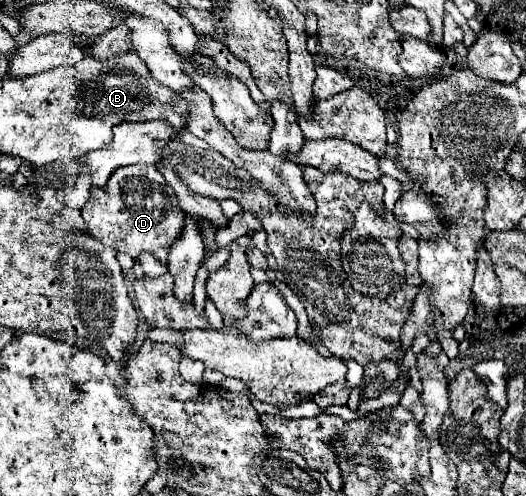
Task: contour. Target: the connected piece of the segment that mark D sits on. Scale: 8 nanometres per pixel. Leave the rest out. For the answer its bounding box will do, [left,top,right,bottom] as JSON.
[81,165,185,265]

